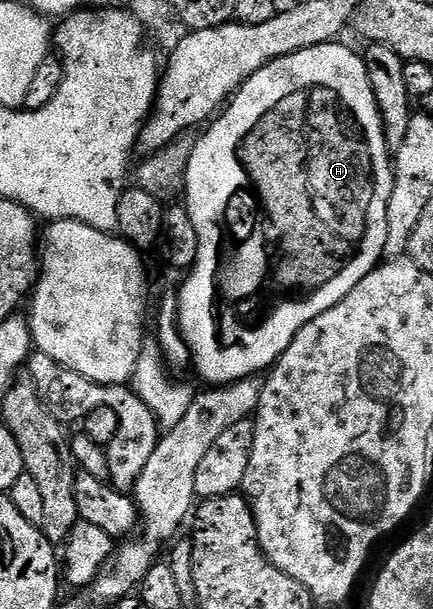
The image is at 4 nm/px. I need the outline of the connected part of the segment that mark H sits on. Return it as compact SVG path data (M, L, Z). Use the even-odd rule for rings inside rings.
M337 40L318 44L314 48L306 48L302 52L294 52L290 56L268 62L239 86L219 117L203 131L205 134L195 139L182 194L188 197L186 205L190 220L194 220L194 232L198 232L198 252L196 263L187 271L188 279L184 287L178 290L178 301L180 330L188 342L194 367L208 381L205 383L226 386L229 382L241 382L243 378L271 371L286 348L290 348L294 336L302 332L310 320L322 316L322 312L341 302L384 258L388 235L386 208L392 191L394 162L384 139L384 125L376 97L370 88L364 59L342 43Z

